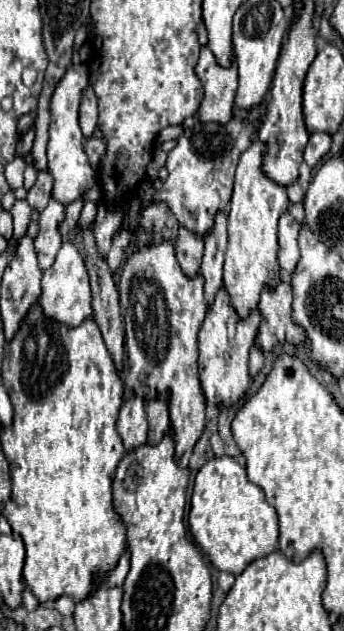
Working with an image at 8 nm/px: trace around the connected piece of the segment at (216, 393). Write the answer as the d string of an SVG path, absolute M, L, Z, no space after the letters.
M224 289L218 291L214 305L210 307L204 325L198 333L198 373L202 391L208 403L214 403L216 407L232 407L236 405L248 391L252 379L248 375L248 351L254 345L254 339L258 335L260 325L260 313L252 311L248 319L240 319L236 311L230 307L228 293Z

